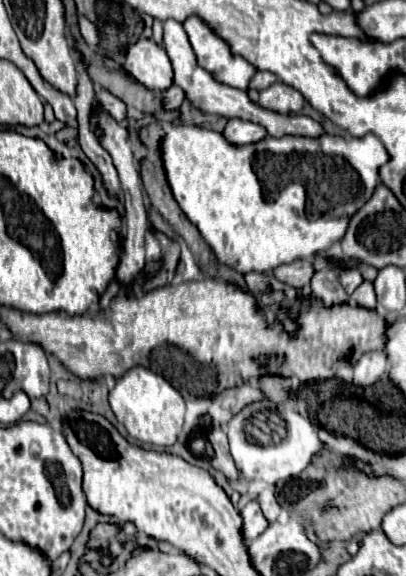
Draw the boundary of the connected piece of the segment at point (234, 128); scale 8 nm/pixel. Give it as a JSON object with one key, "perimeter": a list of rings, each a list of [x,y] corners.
{"perimeter":[[[229,118],[223,130],[223,136],[235,146],[243,146],[243,144],[253,144],[263,140],[267,136],[267,130],[261,124],[255,124],[249,120]]]}

